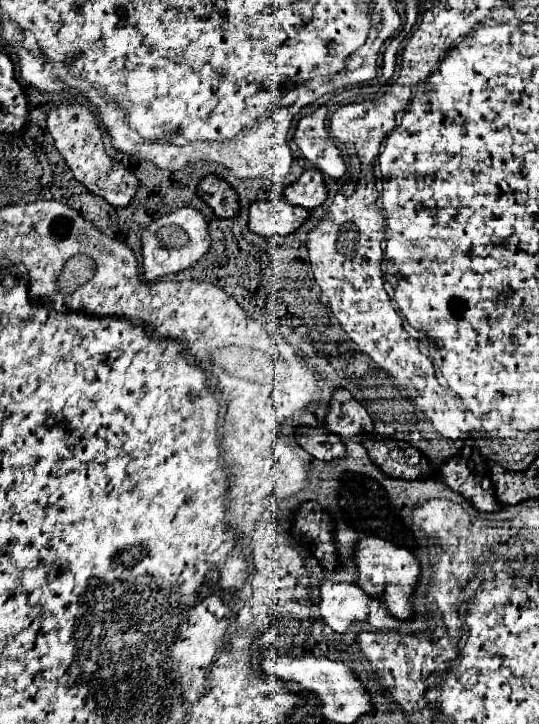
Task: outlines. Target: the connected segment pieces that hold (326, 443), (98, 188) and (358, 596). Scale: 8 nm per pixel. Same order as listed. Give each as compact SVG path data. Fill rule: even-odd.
M300 426L296 428L296 440L316 460L346 458L346 444L342 442L342 438L328 432L324 426L316 426L316 428Z
M78 102L56 106L54 110L50 110L48 130L54 138L54 144L56 144L58 152L64 156L66 164L74 172L76 180L80 180L90 192L102 196L112 206L128 206L130 204L130 200L134 198L134 194L140 186L140 180L130 170L124 170L122 164L112 162L108 158L108 154L104 152L104 146L102 146L102 136L100 136L100 130L98 130L98 122L86 106L82 106Z
M324 582L320 586L320 616L322 616L324 624L330 626L338 634L348 632L348 628L354 622L368 622L376 630L398 630L400 628L400 620L396 620L380 600L368 596L362 588L358 588L354 584ZM370 614L372 614L372 620L370 620Z

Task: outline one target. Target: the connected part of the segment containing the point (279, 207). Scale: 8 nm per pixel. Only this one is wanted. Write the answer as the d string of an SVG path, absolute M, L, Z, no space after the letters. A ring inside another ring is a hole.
M266 200L254 202L250 206L250 230L262 236L286 236L296 232L310 212L300 206L292 206L286 200Z

